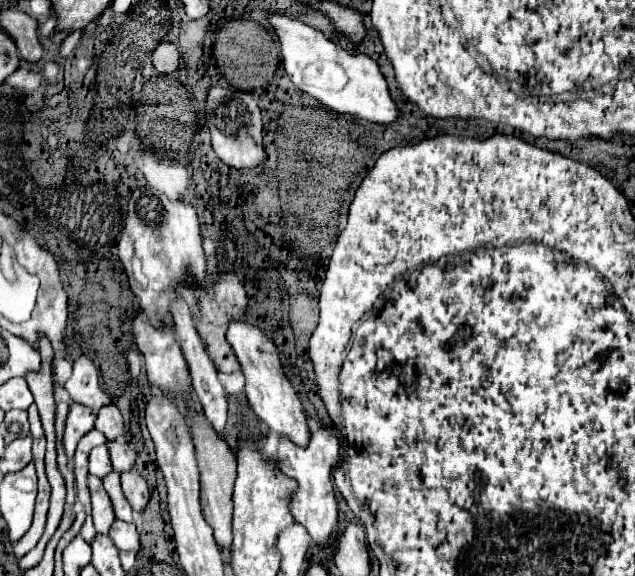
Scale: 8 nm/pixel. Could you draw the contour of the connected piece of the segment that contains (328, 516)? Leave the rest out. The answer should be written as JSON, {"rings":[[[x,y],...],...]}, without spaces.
{"rings":[[[319,428],[311,432],[311,442],[307,448],[295,446],[289,438],[281,438],[281,446],[277,450],[277,462],[285,476],[295,478],[299,482],[299,490],[293,494],[291,502],[291,514],[297,524],[305,526],[311,538],[321,546],[327,548],[329,540],[335,532],[335,524],[339,522],[339,510],[337,510],[337,498],[333,488],[333,470],[341,462],[339,456],[339,440],[333,430]]]}

